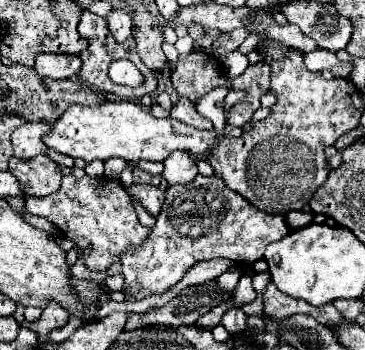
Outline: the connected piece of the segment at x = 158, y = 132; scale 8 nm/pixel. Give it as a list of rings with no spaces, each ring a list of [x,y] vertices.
[[[109,100],[99,108],[87,106],[69,106],[61,120],[53,122],[53,130],[43,136],[49,148],[67,154],[71,158],[83,158],[85,162],[91,160],[109,160],[109,158],[123,158],[127,162],[163,162],[175,150],[191,154],[195,158],[207,156],[213,144],[217,142],[217,132],[213,130],[197,130],[189,124],[183,124],[171,116],[155,118],[141,104],[129,100]]]

